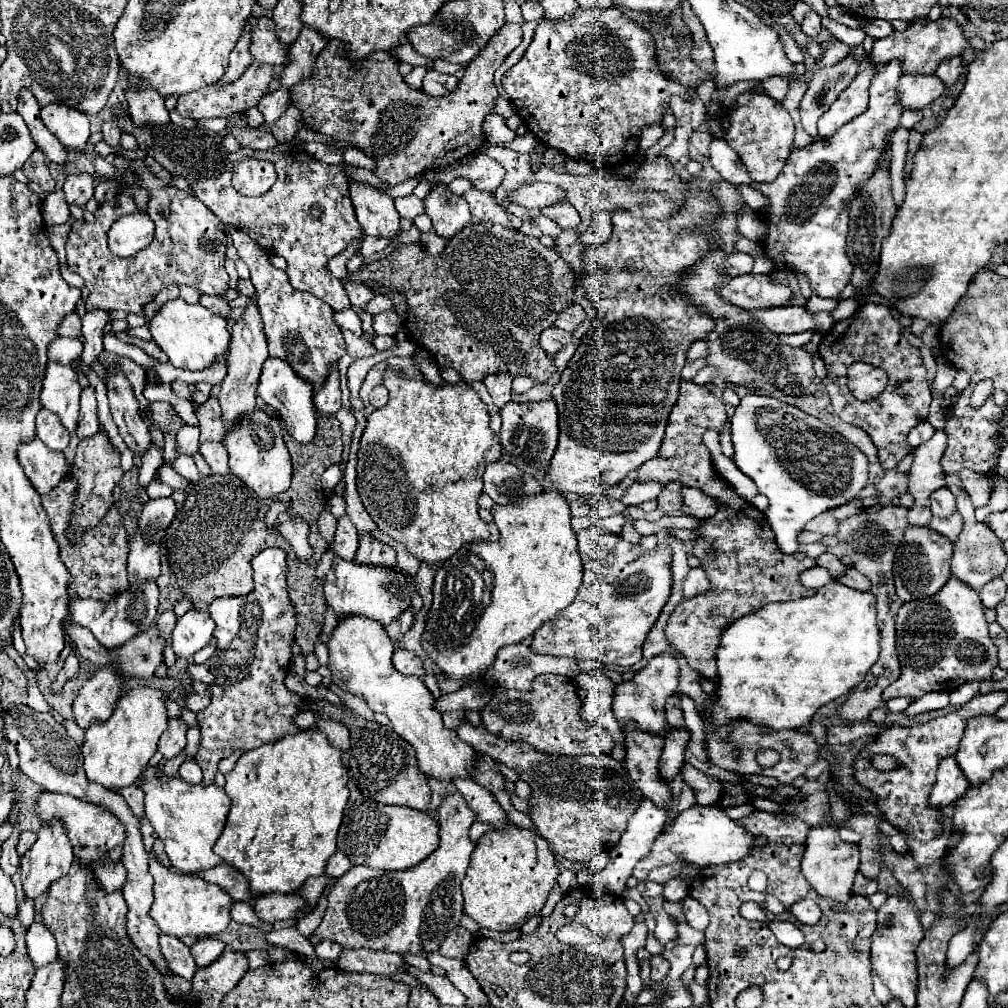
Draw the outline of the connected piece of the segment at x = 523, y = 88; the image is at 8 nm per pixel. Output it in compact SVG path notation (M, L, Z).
M578 8L572 16L564 16L556 28L536 28L536 36L526 54L504 74L502 84L524 126L544 146L556 148L574 160L590 162L592 158L592 162L598 162L604 168L618 168L636 156L640 130L646 124L660 122L662 110L668 106L670 96L684 92L684 86L664 78L656 64L654 52L656 48L652 34L624 10Z

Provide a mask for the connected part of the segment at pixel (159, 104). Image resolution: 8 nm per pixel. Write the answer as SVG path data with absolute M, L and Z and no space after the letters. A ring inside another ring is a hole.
M130 80L126 82L126 100L128 112L136 124L168 124L168 110L164 108L164 98L154 92L154 88L142 88L142 92L134 92L130 88Z

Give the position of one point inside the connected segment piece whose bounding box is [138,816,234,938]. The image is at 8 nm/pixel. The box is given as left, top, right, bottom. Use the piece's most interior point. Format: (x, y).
(184, 905)

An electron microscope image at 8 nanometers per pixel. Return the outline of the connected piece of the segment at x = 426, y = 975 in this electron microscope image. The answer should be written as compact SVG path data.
M408 966L406 970L416 980L424 982L436 994L440 1004L448 1004L448 1006L464 1006L466 1004L466 996L456 986L452 986L446 976L434 976L432 972L424 972L424 970L418 970L414 966Z

